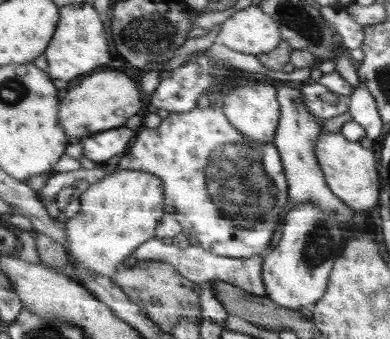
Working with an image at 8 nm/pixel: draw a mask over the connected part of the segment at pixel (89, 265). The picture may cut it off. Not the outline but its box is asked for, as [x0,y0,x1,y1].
[66,170,166,281]

